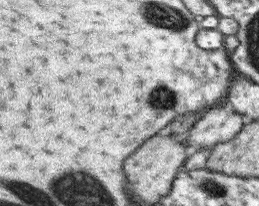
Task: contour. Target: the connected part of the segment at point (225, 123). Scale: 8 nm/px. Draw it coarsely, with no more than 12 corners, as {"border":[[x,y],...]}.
{"border":[[226,106],[208,108],[186,134],[192,151],[210,150],[242,129]]}

